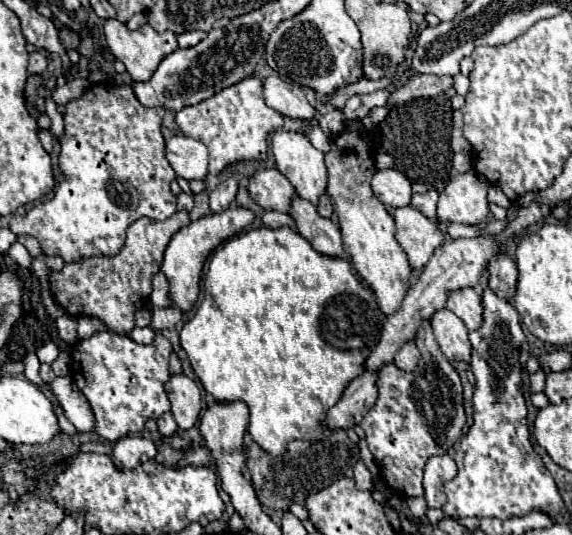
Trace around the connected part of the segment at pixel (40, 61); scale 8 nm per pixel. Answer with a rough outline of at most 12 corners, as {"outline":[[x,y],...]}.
{"outline":[[30,53],[28,73],[40,75],[46,69],[46,57]]}

